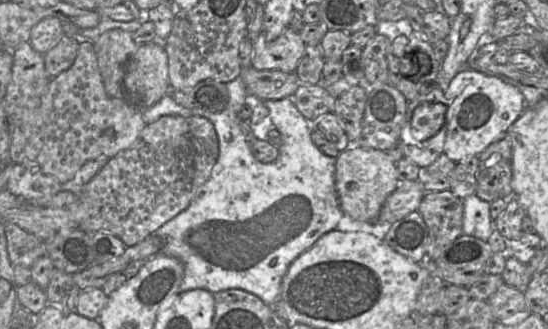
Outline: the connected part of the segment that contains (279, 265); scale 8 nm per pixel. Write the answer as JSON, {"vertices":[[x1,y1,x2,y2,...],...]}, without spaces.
{"vertices":[[238,76,227,84,228,104,220,112,187,109,178,105,171,94,143,109,146,125,165,115,201,116,215,127,219,140,219,154,209,179,198,189,188,207,155,232,162,241,161,254,179,259,184,267,181,291,205,289,215,294,227,289,241,289,259,297,265,304,273,304,279,297,284,276,290,265,308,250,323,234,337,230,343,212,335,187,336,158,323,154,312,142,304,116,290,97,267,100,270,119,281,135,279,155,271,163,261,163,253,156,240,129,240,110,244,105,254,107,254,96,248,94]]}

